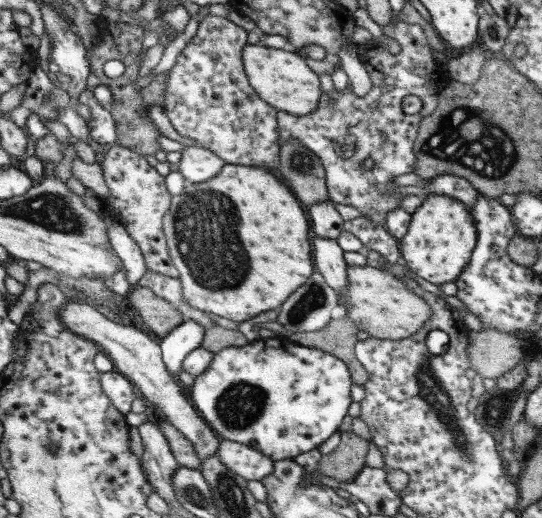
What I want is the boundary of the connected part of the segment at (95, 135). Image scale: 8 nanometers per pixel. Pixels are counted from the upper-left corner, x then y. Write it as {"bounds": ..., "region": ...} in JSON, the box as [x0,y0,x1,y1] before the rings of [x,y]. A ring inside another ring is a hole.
{"bounds":[78,87,118,144],"region":[[[86,87],[78,99],[81,104],[87,103],[89,111],[93,113],[89,121],[86,121],[88,134],[91,138],[100,144],[113,144],[118,141],[118,131],[113,114],[108,107],[99,103],[94,90]]]}

